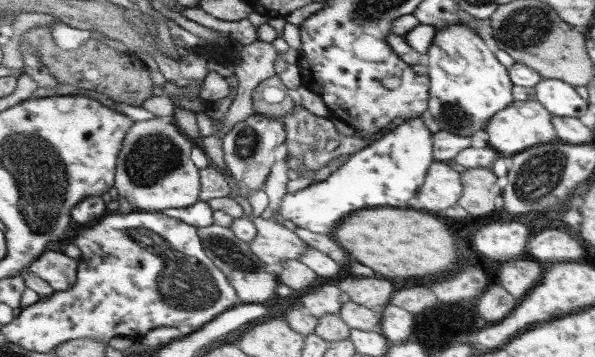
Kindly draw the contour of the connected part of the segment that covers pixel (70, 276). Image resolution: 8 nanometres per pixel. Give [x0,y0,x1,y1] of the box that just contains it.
[24,250,79,291]

